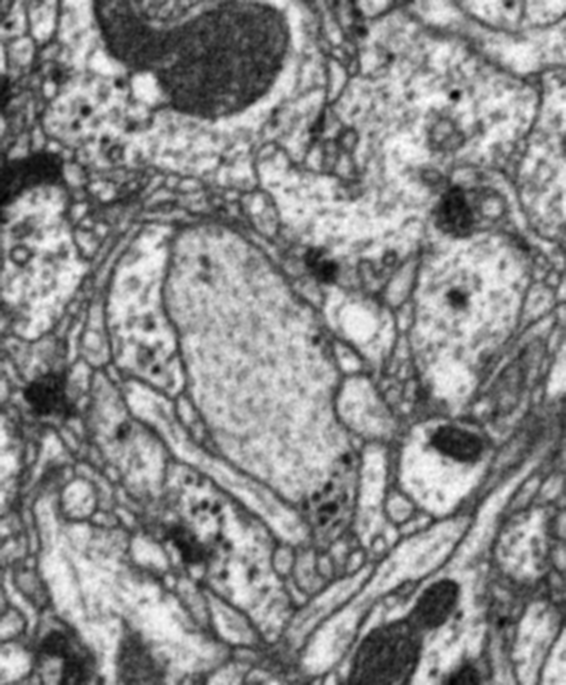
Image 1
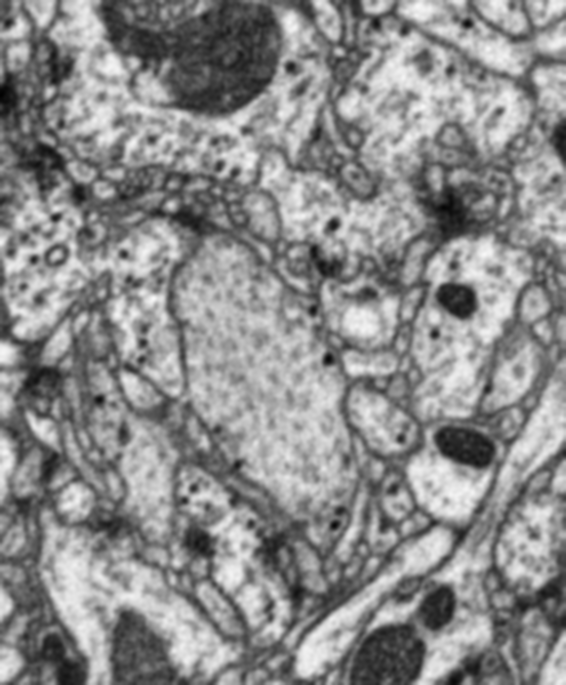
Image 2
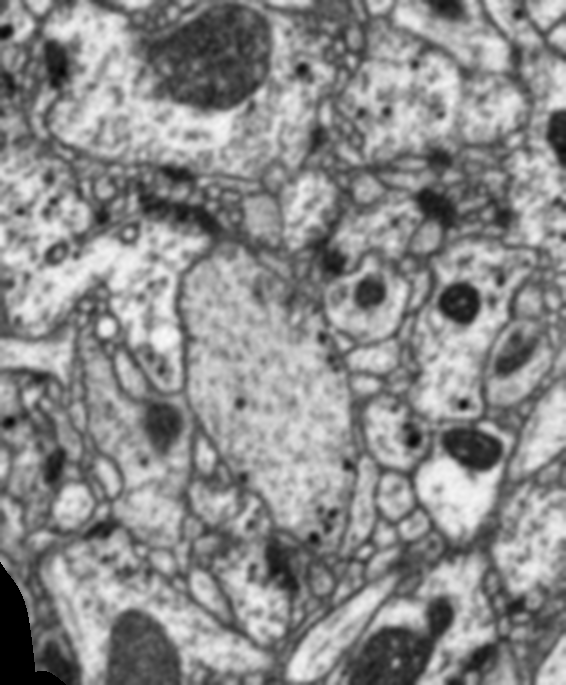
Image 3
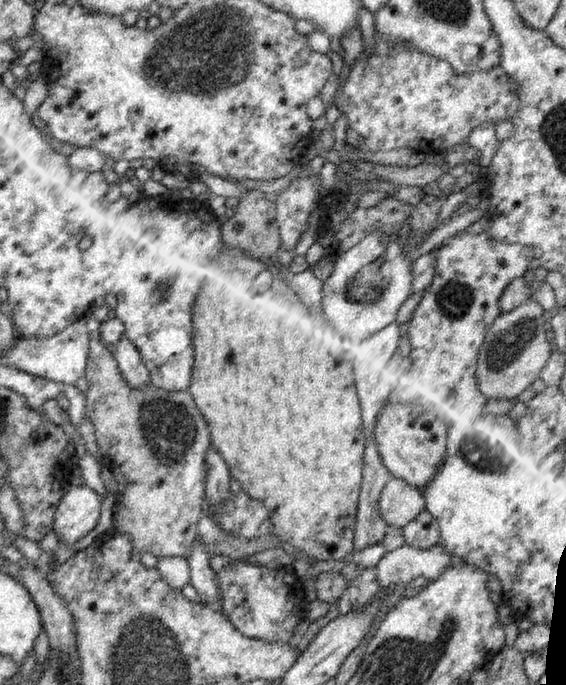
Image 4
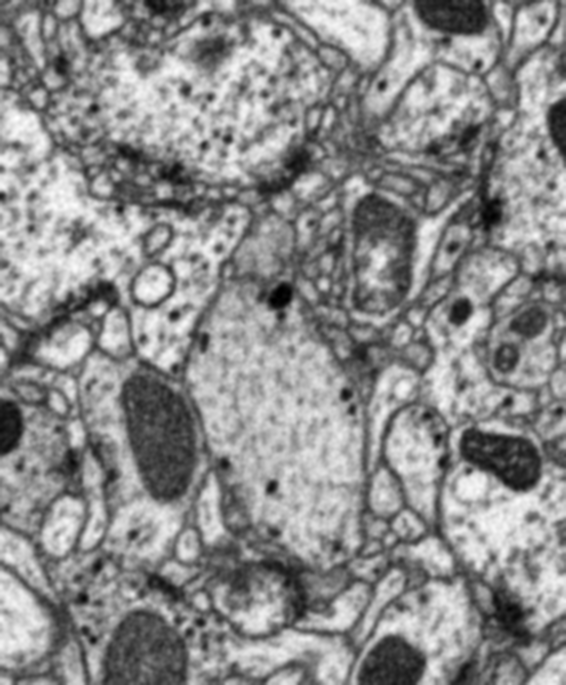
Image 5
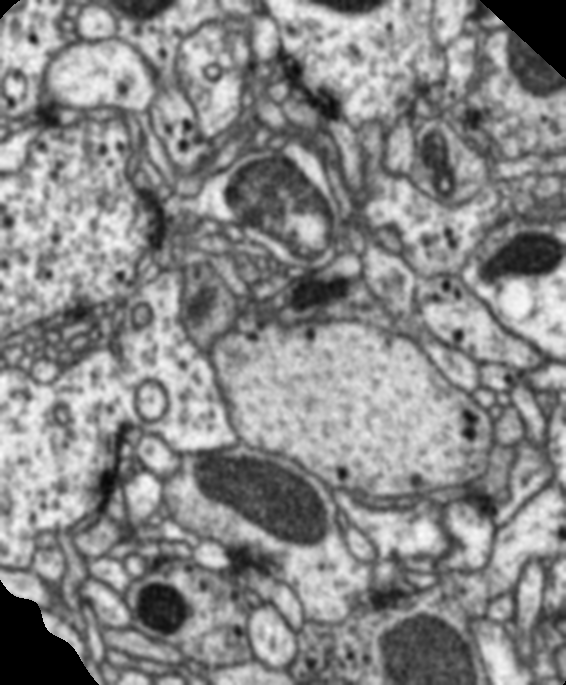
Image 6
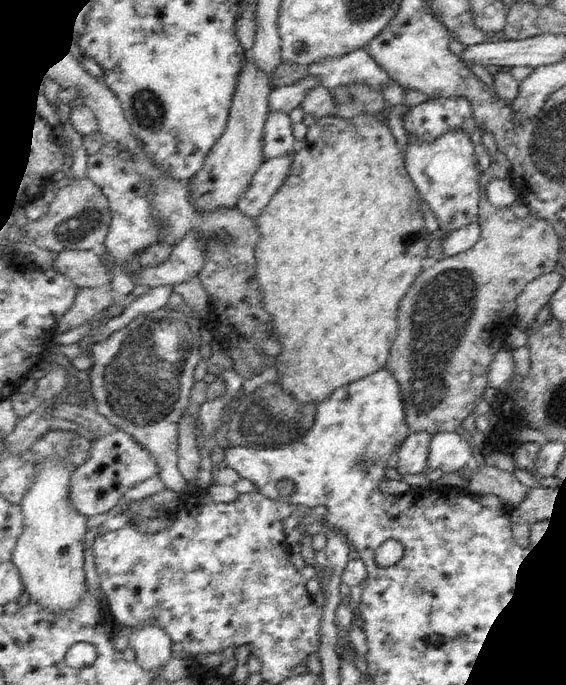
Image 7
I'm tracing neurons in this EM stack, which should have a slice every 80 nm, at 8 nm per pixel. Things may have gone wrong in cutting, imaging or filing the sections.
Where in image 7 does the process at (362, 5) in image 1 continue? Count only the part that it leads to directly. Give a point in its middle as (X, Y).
(2, 583)

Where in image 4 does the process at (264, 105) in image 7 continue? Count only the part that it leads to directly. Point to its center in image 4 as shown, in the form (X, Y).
(413, 446)

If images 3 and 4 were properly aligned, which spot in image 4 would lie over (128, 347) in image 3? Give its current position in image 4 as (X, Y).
(135, 352)

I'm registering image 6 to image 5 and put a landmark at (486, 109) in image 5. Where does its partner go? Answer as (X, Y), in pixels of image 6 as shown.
(249, 35)

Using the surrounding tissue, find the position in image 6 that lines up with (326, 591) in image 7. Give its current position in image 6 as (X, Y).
(31, 339)

